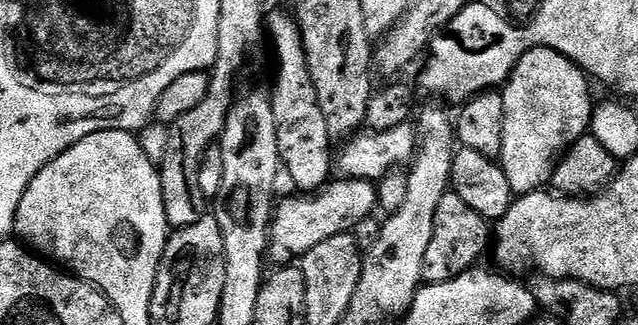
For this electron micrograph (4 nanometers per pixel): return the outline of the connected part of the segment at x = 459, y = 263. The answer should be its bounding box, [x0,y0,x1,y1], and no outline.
[423,190,489,284]

